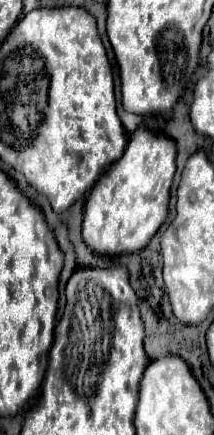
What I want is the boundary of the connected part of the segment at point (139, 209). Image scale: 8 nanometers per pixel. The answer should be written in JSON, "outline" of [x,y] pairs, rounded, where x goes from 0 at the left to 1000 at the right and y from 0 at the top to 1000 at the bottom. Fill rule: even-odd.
{"outline":[[[673,292],[617,306],[570,366],[542,370],[467,407],[449,430],[411,444],[393,476],[393,513],[383,513],[383,549],[411,563],[411,572],[449,577],[458,586],[570,586],[673,572],[785,499],[785,462],[794,462],[813,393],[822,393],[822,329],[794,315],[710,306]]]}

